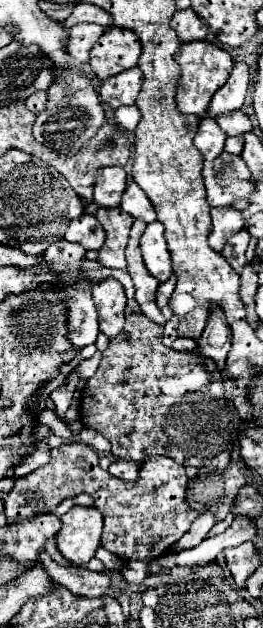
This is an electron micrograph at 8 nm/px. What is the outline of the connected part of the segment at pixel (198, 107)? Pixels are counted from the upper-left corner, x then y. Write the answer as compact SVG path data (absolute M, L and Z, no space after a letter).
M194 40L194 42L188 42L188 44L182 44L180 50L176 52L176 62L180 64L182 68L182 78L180 78L180 86L178 86L178 110L182 114L194 114L198 118L202 118L208 110L208 104L210 104L210 98L214 96L214 92L226 84L232 68L234 68L234 62L232 62L232 56L206 42L206 40Z

